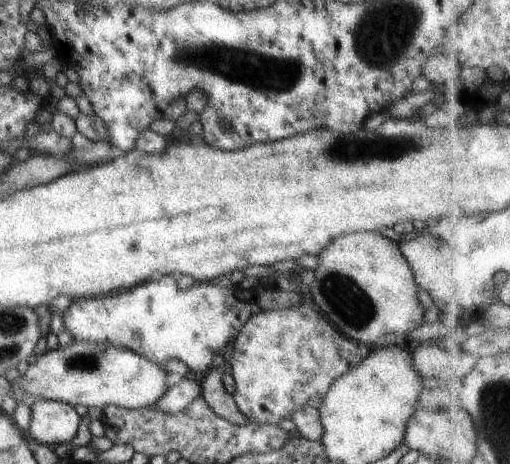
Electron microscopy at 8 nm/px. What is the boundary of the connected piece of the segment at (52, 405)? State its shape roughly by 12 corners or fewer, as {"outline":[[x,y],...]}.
{"outline":[[29,400],[27,436],[51,448],[71,442],[83,419],[62,401]]}

